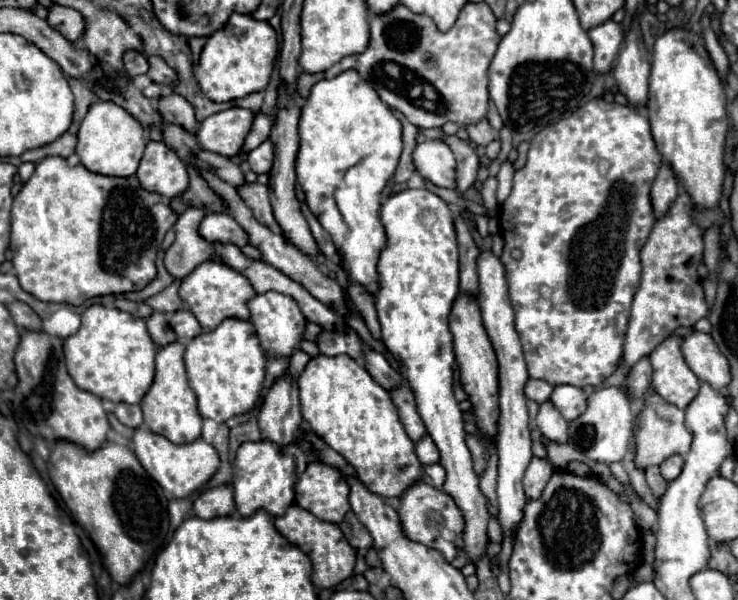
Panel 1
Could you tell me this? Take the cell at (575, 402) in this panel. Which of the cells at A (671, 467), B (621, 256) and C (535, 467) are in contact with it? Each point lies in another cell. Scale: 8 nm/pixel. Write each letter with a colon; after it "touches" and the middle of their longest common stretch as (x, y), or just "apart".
A: apart
B: touches (570, 384)
C: apart

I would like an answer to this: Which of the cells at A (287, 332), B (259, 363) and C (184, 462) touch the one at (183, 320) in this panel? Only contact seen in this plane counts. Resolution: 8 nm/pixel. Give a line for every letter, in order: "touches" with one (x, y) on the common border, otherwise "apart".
A: apart
B: touches (194, 337)
C: apart

